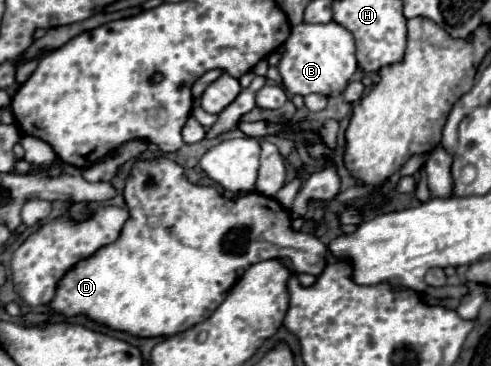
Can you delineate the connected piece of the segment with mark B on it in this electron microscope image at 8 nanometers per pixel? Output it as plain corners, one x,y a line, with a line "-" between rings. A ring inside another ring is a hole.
335,20
327,24
299,24
293,26
289,40
283,44
283,58
277,66
283,76
287,92
307,96
311,92
323,96
339,96
347,84
353,80
357,70
355,58
355,38
353,34
337,24

